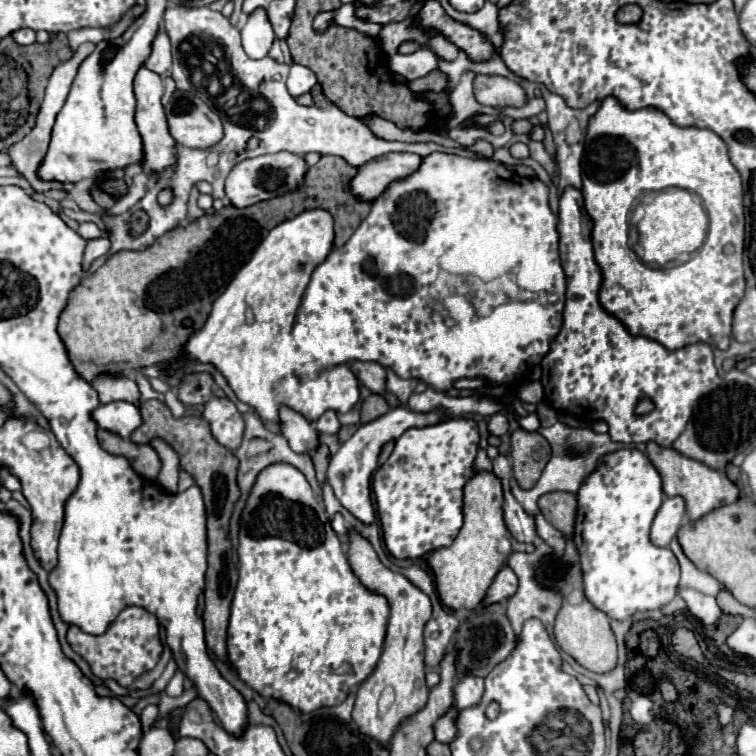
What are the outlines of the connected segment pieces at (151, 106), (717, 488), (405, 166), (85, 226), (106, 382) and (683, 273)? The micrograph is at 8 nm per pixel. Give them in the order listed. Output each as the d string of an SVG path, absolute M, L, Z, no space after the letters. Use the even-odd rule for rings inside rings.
M141 66L135 74L135 96L137 96L137 112L135 112L135 122L143 138L143 148L145 148L145 160L143 166L151 168L155 172L163 172L167 168L173 168L175 162L175 140L169 134L167 118L161 106L161 96L165 92L161 76L155 74L153 70L147 70L147 66Z
M655 442L647 444L647 454L649 454L649 460L653 462L653 466L657 468L657 472L661 474L663 492L667 496L681 496L685 500L689 520L699 520L701 516L709 514L711 510L721 508L725 504L733 504L739 498L737 486L723 472L713 470L713 468L705 466L703 462L691 460L673 448L661 448Z
M383 154L357 166L355 176L347 182L347 190L361 202L373 202L393 180L409 176L417 164L421 164L417 154Z
M83 222L81 226L79 226L79 230L77 230L83 238L87 238L87 240L91 240L91 238L99 238L101 234L103 234L103 230L97 226L97 224L93 224L93 222Z
M105 374L105 376L99 376L99 378L93 382L93 388L97 390L101 404L125 400L125 402L131 402L131 404L141 406L141 402L139 402L139 398L141 398L139 388L137 388L137 384L135 384L133 380L129 380L129 378L113 378L113 376Z
M605 98L597 114L591 116L589 120L581 170L583 170L585 210L593 220L591 240L595 248L595 262L599 264L603 276L601 290L599 290L601 306L611 316L615 316L631 334L651 338L671 352L697 342L705 342L713 348L727 350L733 338L731 332L733 312L745 294L743 268L745 216L741 176L727 156L725 142L713 130L707 128L675 126L671 118L657 108L641 108L629 112L615 98ZM673 186L691 190L701 196L703 206L709 212L707 240L685 264L667 266L667 268L665 266L649 268L629 248L629 234L631 234L629 212L643 192L665 190Z

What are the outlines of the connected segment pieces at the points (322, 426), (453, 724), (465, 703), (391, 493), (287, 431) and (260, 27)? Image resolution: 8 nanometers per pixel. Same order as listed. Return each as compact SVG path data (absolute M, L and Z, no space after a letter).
M327 410L327 412L315 422L315 428L317 428L319 432L323 432L323 434L337 434L339 428L341 428L341 424L339 424L339 420L337 420L337 414L335 414L333 410Z
M453 704L435 724L433 724L433 730L435 730L435 740L443 742L443 744L451 744L459 730L457 730L457 716L459 716L459 708Z
M461 672L461 676L457 678L457 684L455 684L455 702L461 710L477 706L483 698L483 692L485 692L485 686L483 686L481 678L465 676L465 672Z
M451 416L423 428L409 428L395 440L395 450L373 476L373 494L383 528L383 542L395 558L421 558L433 550L447 548L463 526L463 486L475 476L475 456L479 450L479 432L473 418Z
M287 406L279 408L279 430L293 452L313 452L319 446L317 430L311 422Z
M263 8L253 10L247 16L245 26L241 28L241 38L243 38L243 48L249 58L265 58L275 34L271 28L271 22L267 18L267 12Z

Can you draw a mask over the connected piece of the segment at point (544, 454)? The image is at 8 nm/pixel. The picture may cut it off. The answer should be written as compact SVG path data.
M517 428L511 434L513 476L521 488L529 490L533 488L533 484L537 484L549 456L549 442L539 432L527 432L523 428Z

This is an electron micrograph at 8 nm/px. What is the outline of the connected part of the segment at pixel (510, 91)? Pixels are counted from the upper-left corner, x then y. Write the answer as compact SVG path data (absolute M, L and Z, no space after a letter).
M475 76L475 98L483 106L493 108L521 108L527 104L525 90L501 76Z

